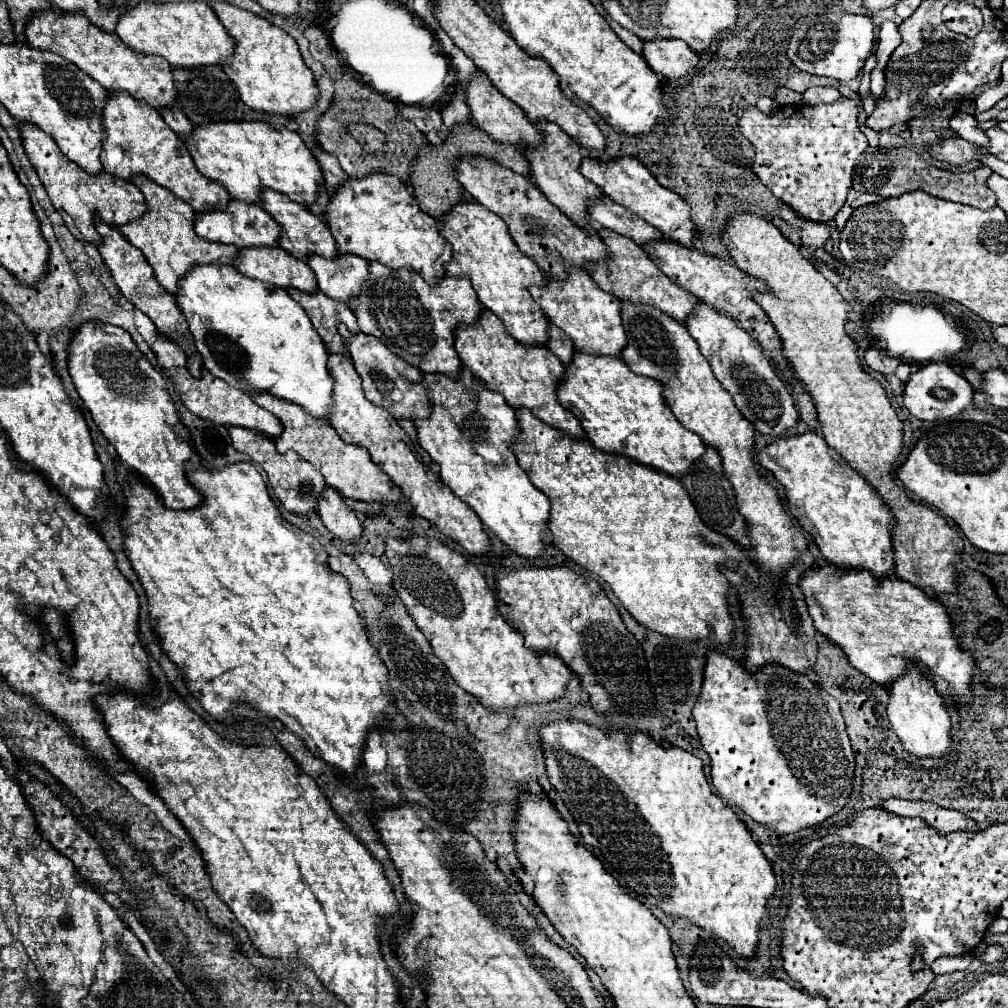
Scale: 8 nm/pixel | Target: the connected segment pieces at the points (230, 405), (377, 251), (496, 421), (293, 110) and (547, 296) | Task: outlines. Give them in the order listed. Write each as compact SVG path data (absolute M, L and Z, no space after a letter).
M160 337L154 345L152 345L164 373L172 379L176 391L180 393L180 399L182 403L198 417L206 419L206 421L214 421L218 425L226 425L226 427L244 427L244 429L250 429L250 431L258 431L258 433L264 433L268 437L278 437L282 433L282 423L278 421L278 417L274 417L270 411L258 407L246 393L226 385L226 381L222 379L216 379L212 377L208 371L202 371L202 377L200 379L194 379L188 371L188 363L186 363L186 355L182 353L182 349L166 339L166 337Z
M370 173L364 179L348 179L336 189L336 195L330 199L330 205L326 207L326 223L338 243L340 253L358 255L366 261L378 261L390 269L410 267L412 271L422 275L428 285L438 285L444 279L444 263L452 259L450 243L444 241L444 237L440 235L436 221L430 215L422 213L410 187L396 177Z
M462 367L458 379L426 373L424 381L434 413L426 421L416 421L418 443L438 463L442 483L468 503L482 523L516 555L532 561L544 559L542 529L548 529L550 501L532 485L510 449L520 433L516 411L506 405L502 395L488 391L468 367Z
M214 3L220 23L236 41L234 57L222 63L222 69L234 81L240 99L254 111L264 111L270 115L296 117L308 109L314 109L320 97L316 77L304 63L296 41L280 27L268 23L266 19L226 3Z
M574 267L570 269L566 281L558 283L554 279L548 279L548 285L544 289L532 287L530 295L540 305L540 309L550 319L550 323L560 327L574 341L576 351L590 355L608 355L618 359L622 357L628 339L622 325L620 301L614 295L602 291L586 271Z

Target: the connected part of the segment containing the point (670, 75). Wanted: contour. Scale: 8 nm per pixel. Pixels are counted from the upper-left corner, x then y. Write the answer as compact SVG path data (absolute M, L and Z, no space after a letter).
M654 39L644 43L642 55L654 73L662 79L684 79L694 75L700 65L700 57L680 39Z

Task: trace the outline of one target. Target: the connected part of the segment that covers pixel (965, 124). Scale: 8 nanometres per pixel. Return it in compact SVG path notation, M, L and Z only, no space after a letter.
M958 111L956 115L952 115L950 117L950 127L958 133L958 137L962 137L966 141L972 141L972 143L978 143L978 145L990 145L990 139L988 139L986 131L980 129L978 119L970 113Z

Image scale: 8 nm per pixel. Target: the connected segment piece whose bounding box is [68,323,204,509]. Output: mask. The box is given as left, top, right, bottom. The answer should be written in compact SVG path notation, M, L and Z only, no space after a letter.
M86 323L78 329L76 337L72 339L68 353L70 353L68 371L76 385L76 391L82 397L88 411L92 413L92 419L98 425L98 429L118 451L118 461L122 461L132 471L136 471L142 477L142 481L146 481L154 491L158 491L168 509L200 507L204 503L204 497L186 479L186 465L194 457L194 449L190 447L188 439L178 435L174 429L174 423L182 423L182 421L166 389L164 375L152 367L152 363L144 357L144 353L138 349L132 337L124 329L118 329L114 325Z

